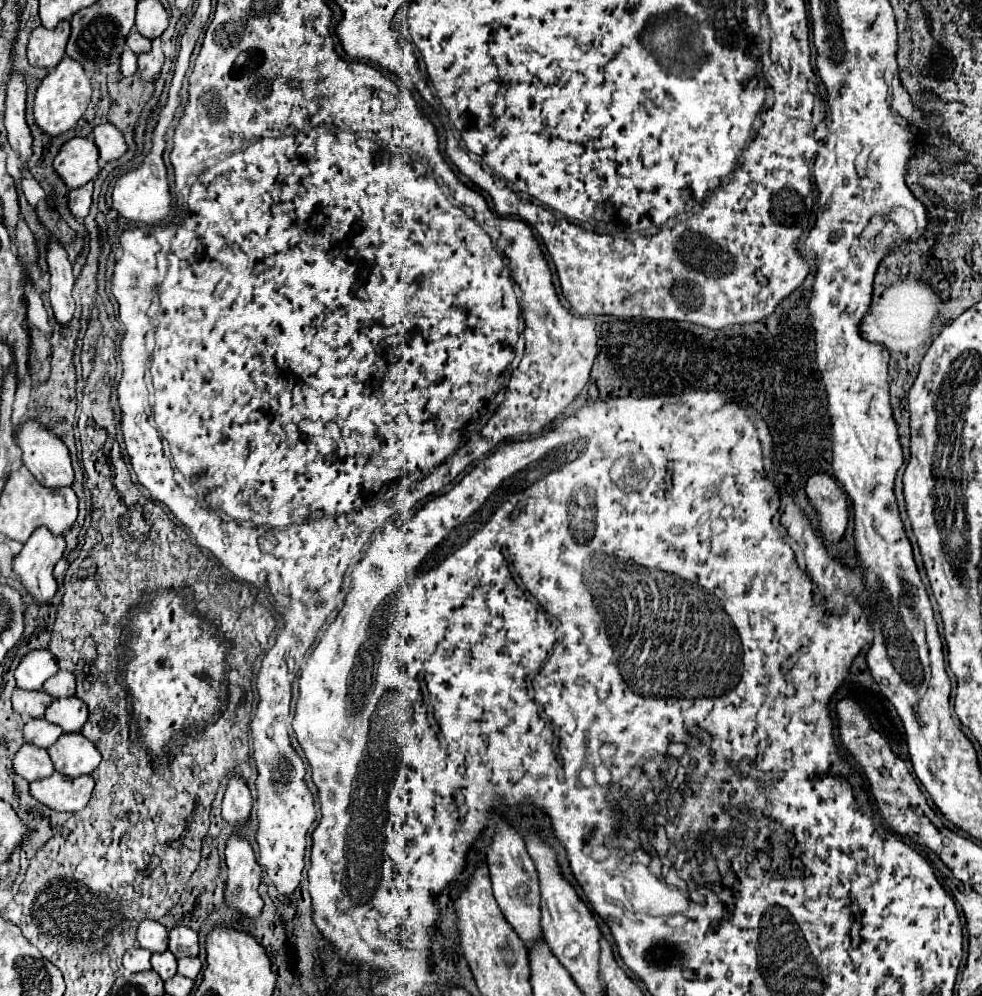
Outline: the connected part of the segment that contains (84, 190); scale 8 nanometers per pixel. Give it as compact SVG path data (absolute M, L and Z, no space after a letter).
M94 181L70 191L70 211L74 213L74 217L84 219L88 215L92 205L92 189L94 189Z

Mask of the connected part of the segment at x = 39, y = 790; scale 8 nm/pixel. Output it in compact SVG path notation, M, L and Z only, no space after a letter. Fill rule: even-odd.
M54 773L46 779L30 783L30 793L40 803L48 805L56 811L82 811L88 801L90 793L94 789L92 775L80 775L80 777L66 777L62 773Z

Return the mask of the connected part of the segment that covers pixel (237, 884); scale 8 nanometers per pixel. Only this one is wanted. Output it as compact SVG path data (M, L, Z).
M238 831L226 839L226 865L226 903L246 913L248 917L256 917L262 909L262 899L258 895L258 885L262 883L262 867L256 861L252 845Z

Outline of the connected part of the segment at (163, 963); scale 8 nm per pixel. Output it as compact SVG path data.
M170 951L152 953L152 969L160 975L160 979L170 979L176 975L176 957Z

